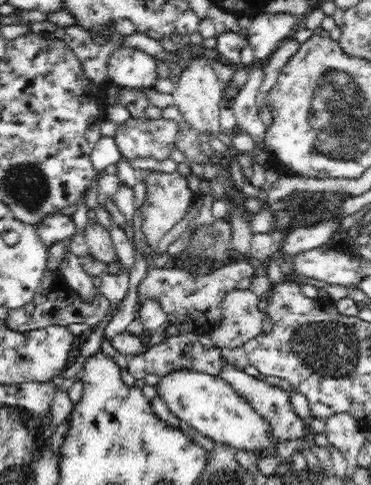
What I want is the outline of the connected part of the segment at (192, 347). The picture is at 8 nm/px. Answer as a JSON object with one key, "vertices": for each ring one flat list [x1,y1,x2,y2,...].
{"vertices":[[194,333,182,334,166,338,164,341,156,345,150,346,145,354,127,357,127,370,138,383,143,383,143,378,146,375,158,375,164,377,170,372,178,370,190,370,200,373,208,373,218,376,222,365,226,363,221,355,221,348,214,345,209,349,204,349,198,340,198,335]]}

